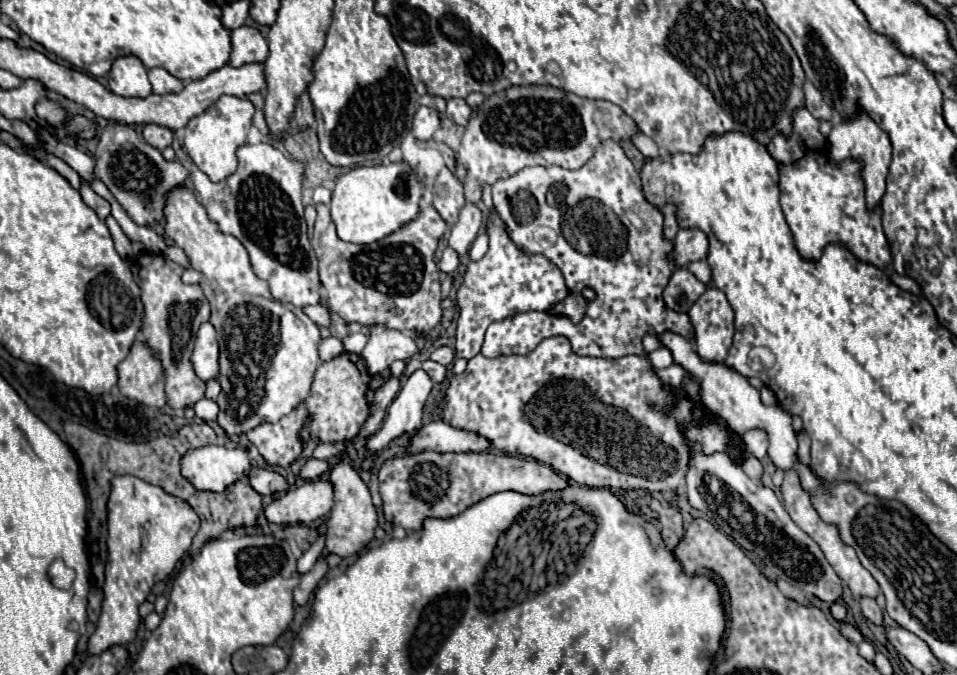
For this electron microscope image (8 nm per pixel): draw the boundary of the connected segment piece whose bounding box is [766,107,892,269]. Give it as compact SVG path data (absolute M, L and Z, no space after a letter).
M800 107L792 111L792 133L786 135L774 135L766 149L772 155L772 159L778 163L780 173L780 205L786 215L786 221L794 233L796 249L806 259L818 259L824 245L828 243L846 243L848 249L866 263L872 263L880 269L886 269L892 263L890 247L882 229L882 215L880 205L874 209L868 209L866 197L864 197L864 181L862 181L862 163L858 159L844 159L840 163L834 163L828 155L826 137L820 133L820 121L808 113L806 107Z

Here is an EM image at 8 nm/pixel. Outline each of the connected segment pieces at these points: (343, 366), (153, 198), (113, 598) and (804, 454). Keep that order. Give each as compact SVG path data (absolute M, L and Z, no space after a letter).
M340 353L338 357L324 361L316 369L312 391L304 401L308 417L300 429L300 439L310 441L318 439L320 443L348 443L364 427L370 405L366 401L366 391L370 385L370 373L364 359L356 353Z
M110 123L102 131L98 147L94 151L94 161L96 161L96 177L110 189L110 193L116 197L122 209L138 225L148 225L154 221L162 223L166 193L172 187L186 183L190 173L178 161L166 161L156 147L142 141L132 127L122 123Z
M128 475L112 481L108 501L108 561L102 587L102 613L98 629L88 641L90 653L98 655L112 645L126 645L136 637L140 625L140 603L148 599L152 585L166 579L180 557L190 549L198 527L200 519L192 507L186 501L164 493L160 487Z
M804 431L798 433L798 451L796 451L796 457L798 457L798 461L802 465L808 465L814 471L814 467L810 463L810 439L808 439L808 435Z

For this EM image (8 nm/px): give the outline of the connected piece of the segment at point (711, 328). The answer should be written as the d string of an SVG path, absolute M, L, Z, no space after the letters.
M708 287L692 305L688 317L694 329L696 353L704 355L706 361L722 363L734 337L734 311L726 295L716 287Z

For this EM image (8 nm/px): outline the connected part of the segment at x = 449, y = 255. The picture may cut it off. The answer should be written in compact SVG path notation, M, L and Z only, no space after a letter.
M446 247L444 253L442 253L442 259L440 259L440 263L438 263L438 269L440 269L442 273L454 273L454 271L458 269L458 265L460 265L458 253L452 251L452 247Z

